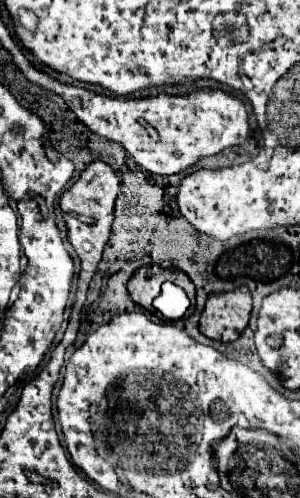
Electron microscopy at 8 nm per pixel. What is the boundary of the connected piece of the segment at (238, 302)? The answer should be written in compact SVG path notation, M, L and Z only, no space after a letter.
M247 289L235 293L219 293L207 299L199 321L199 331L215 341L231 343L247 327L251 317L251 295Z

